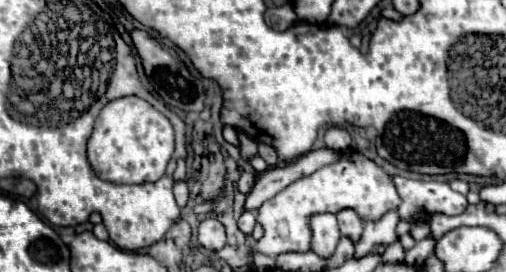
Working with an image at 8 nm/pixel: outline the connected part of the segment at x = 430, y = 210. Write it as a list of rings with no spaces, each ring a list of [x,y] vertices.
[[[394,176],[402,196],[400,220],[422,226],[432,214],[462,214],[468,208],[466,196],[454,192],[446,182],[422,182]]]

